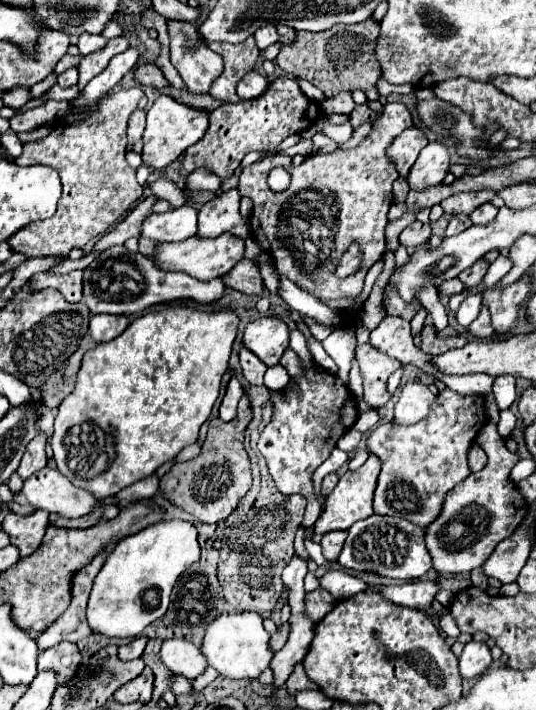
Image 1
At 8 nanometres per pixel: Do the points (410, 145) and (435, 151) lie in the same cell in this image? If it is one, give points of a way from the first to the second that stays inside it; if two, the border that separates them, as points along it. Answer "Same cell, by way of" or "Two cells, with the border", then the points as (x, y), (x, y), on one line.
Two cells, with the border (407, 178), (415, 161), (419, 158), (419, 153), (430, 143)

